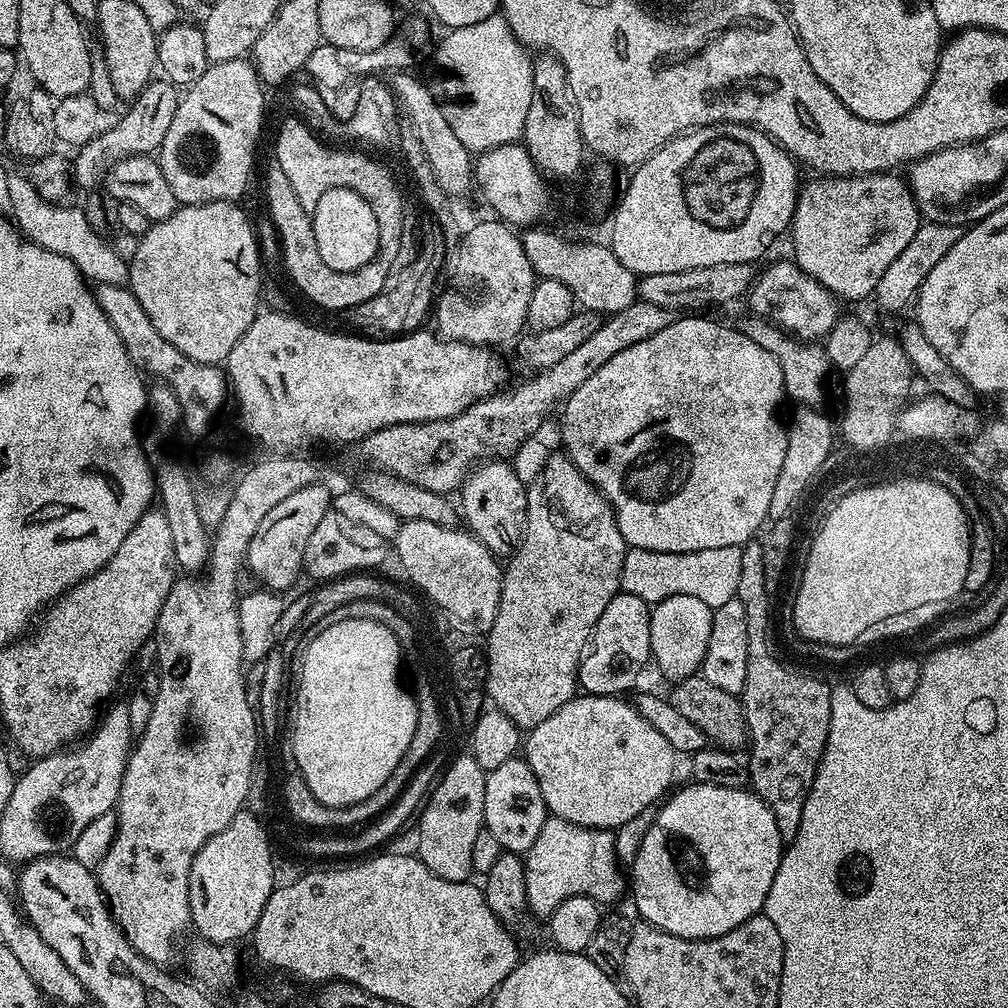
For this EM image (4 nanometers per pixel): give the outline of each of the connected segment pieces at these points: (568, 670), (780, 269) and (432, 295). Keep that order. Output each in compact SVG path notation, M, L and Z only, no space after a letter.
M552 454L546 464L542 467L541 473L527 485L528 497L526 498L526 526L524 536L520 540L520 546L512 553L502 572L500 582L500 605L498 614L494 618L492 628L486 634L486 659L487 659L487 681L486 696L497 709L510 717L520 730L531 730L536 728L550 714L554 714L566 702L570 702L578 692L578 669L580 667L580 657L585 655L592 639L592 630L595 628L598 618L602 618L602 610L606 610L606 605L610 598L614 598L620 589L620 571L622 570L626 545L622 538L622 530L618 530L616 513L612 511L612 504L600 493L591 482L583 476L574 466L572 459L567 454Z
M791 259L770 265L761 276L759 273L746 293L747 300L753 317L767 318L785 333L805 342L816 342L827 336L838 319L837 297L805 274Z
M425 215L425 220L420 224L420 253L408 264L408 269L400 276L400 281L396 284L396 289L392 286L385 287L370 302L360 305L355 309L356 324L368 334L379 334L384 338L395 338L403 336L409 332L417 331L424 319L429 319L434 308L434 301L438 296L438 284L436 279L440 276L440 271L445 271L444 247L446 241L444 231L440 229L440 224L432 215Z

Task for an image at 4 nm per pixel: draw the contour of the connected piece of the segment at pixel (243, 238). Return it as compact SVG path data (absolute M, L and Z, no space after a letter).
M219 200L177 207L170 218L155 221L148 227L146 234L139 237L136 253L130 256L127 287L142 302L142 310L146 310L146 318L154 322L158 334L170 346L178 346L186 358L194 358L194 362L223 365L238 338L256 321L262 304L260 248L252 224L240 206L230 200Z

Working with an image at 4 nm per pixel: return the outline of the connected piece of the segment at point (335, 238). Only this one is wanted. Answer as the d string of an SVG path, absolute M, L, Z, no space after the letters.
M331 188L318 198L310 215L314 239L318 241L318 254L322 254L322 262L326 262L330 270L353 272L375 260L380 245L378 218L374 218L374 210L370 210L366 198L349 188Z

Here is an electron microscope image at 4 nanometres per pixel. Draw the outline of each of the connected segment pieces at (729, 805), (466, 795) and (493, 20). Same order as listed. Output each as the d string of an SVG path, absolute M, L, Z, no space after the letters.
M695 782L689 783L689 785L689 788L684 788L681 792L673 791L659 805L659 808L661 807L660 813L658 811L655 813L648 832L642 838L642 846L636 851L635 858L630 862L630 868L632 868L632 876L630 872L630 896L632 892L632 900L636 903L637 910L640 911L639 919L643 923L653 924L655 928L666 930L678 938L709 940L734 930L734 926L742 926L742 922L746 922L751 916L759 916L763 913L766 894L770 894L770 882L774 882L774 874L778 874L778 866L780 858L784 854L786 842L780 836L778 822L774 822L774 814L766 806L766 802L760 799L755 792L748 788L727 788L726 786L697 784Z
M471 754L460 756L456 761L449 763L443 769L442 775L435 781L422 811L420 818L420 849L418 855L420 861L432 871L433 876L443 880L455 880L464 882L473 875L472 855L474 854L474 838L484 828L484 803L486 802L485 770L475 761Z
M496 13L471 26L449 29L436 50L436 64L444 74L442 90L450 100L445 105L448 121L458 140L474 154L496 148L499 145L515 144L524 134L526 116L535 100L533 90L533 57L529 49L510 30L501 13Z

